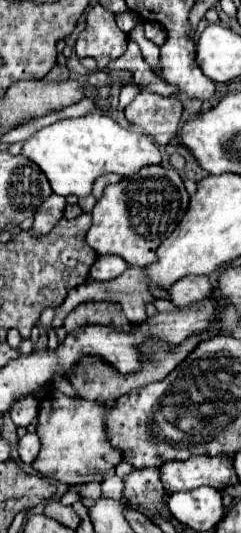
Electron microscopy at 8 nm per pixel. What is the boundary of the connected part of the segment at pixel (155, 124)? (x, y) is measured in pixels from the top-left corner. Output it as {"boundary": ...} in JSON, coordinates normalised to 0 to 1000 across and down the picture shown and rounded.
{"boundary":[[[581,171],[515,205],[523,223],[573,235],[664,272],[697,272],[739,250],[759,201],[739,182],[672,182],[656,174]]]}

